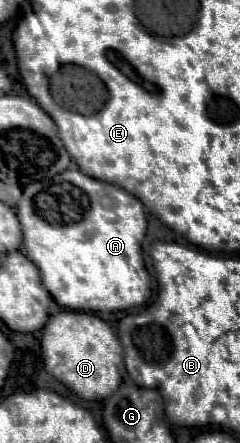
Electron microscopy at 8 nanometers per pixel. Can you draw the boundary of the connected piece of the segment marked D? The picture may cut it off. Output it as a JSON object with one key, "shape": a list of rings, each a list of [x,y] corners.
{"shape":[[[63,310],[51,316],[43,328],[41,352],[45,370],[83,400],[105,400],[121,384],[121,374],[117,370],[117,364],[123,360],[121,342],[113,328],[95,314]]]}

